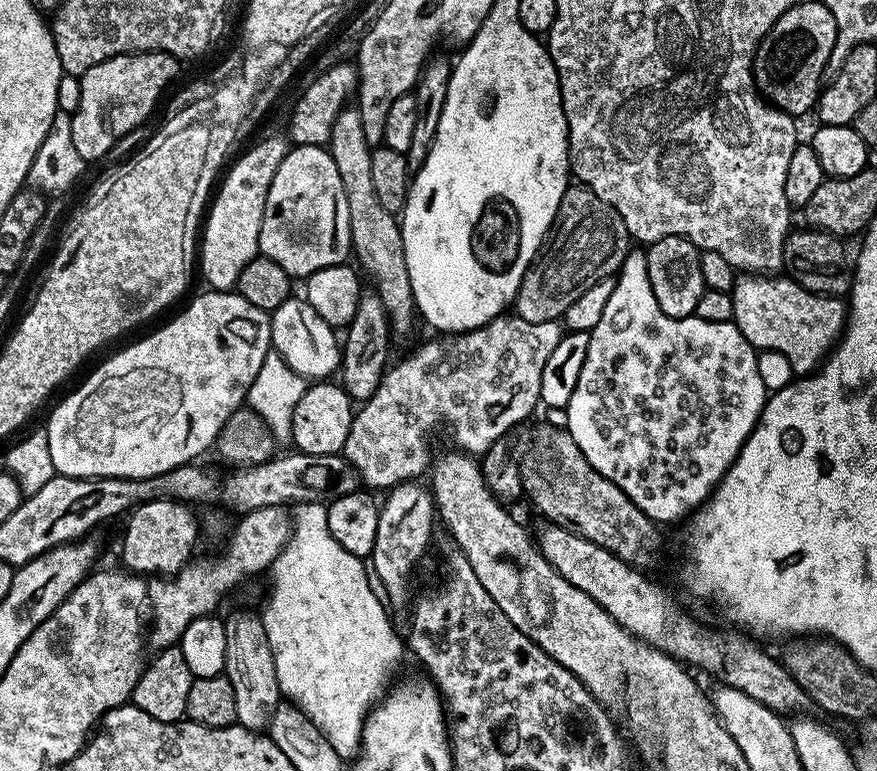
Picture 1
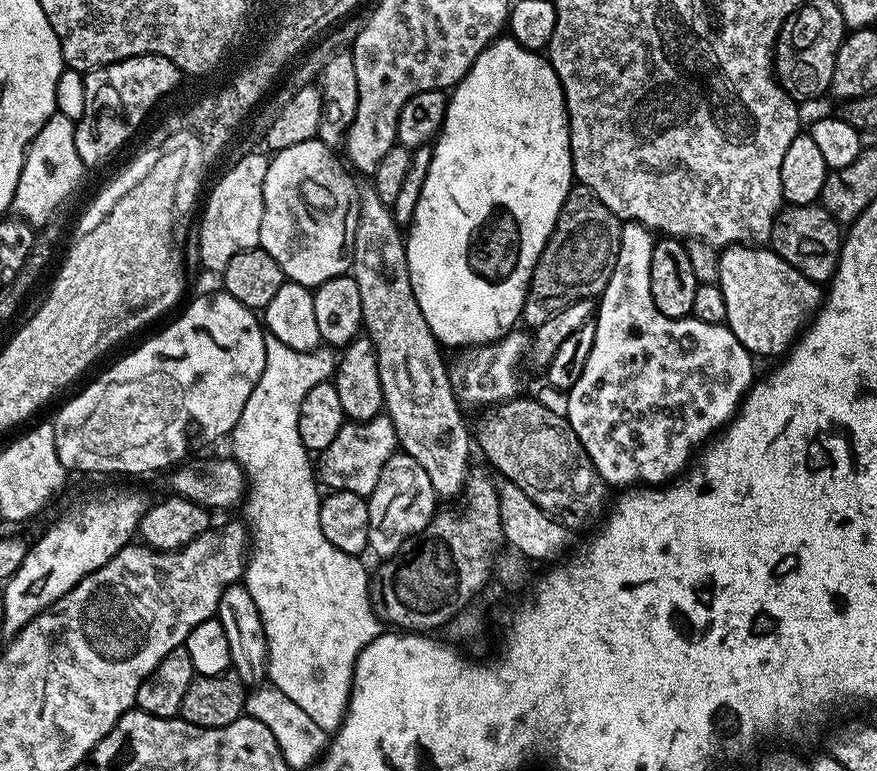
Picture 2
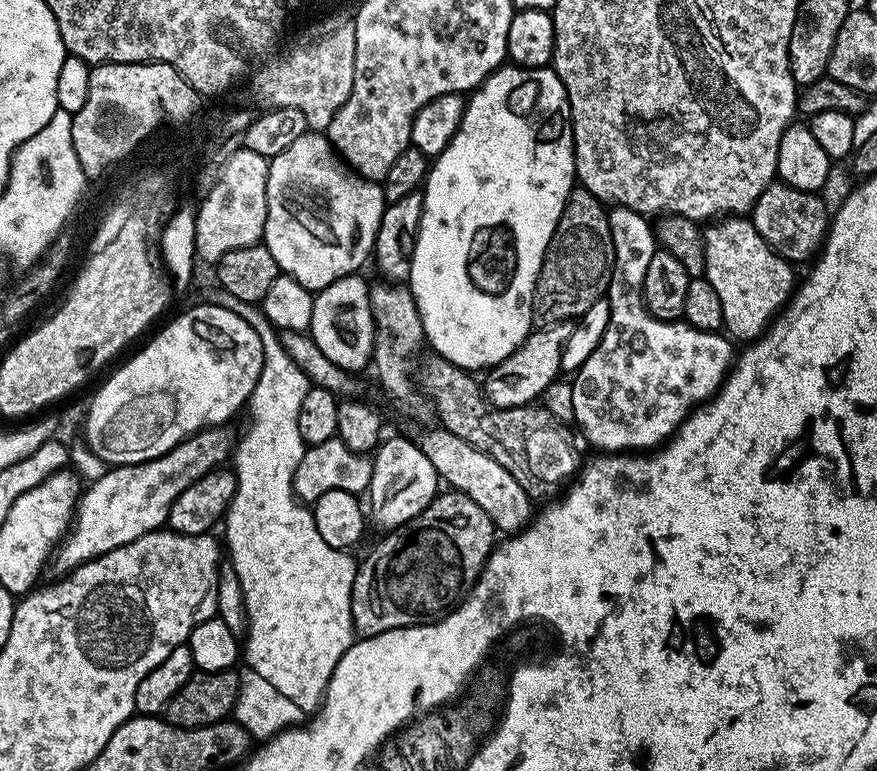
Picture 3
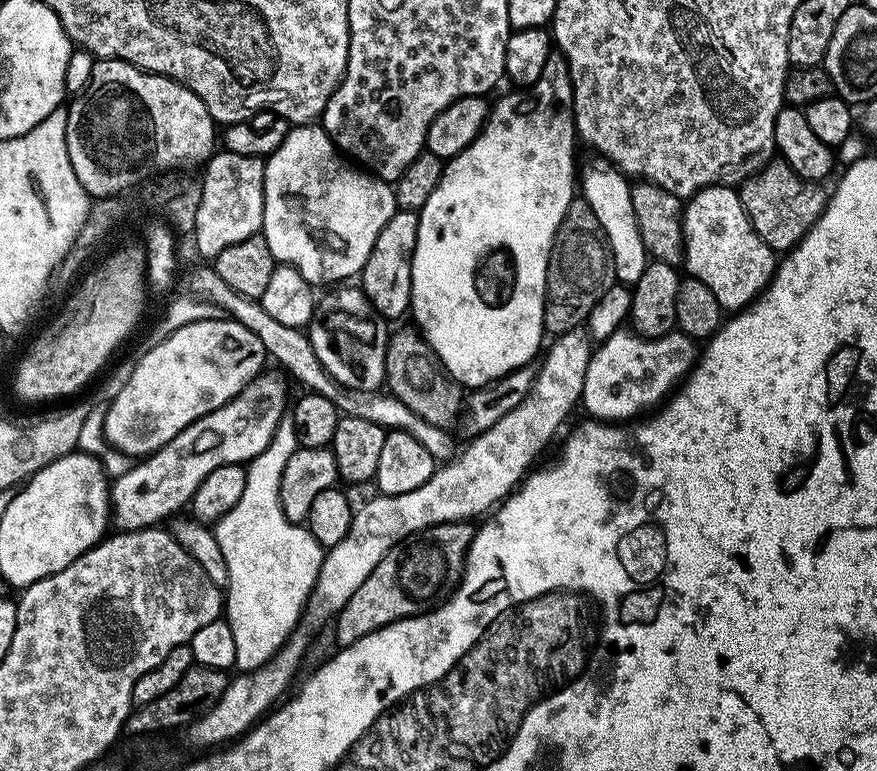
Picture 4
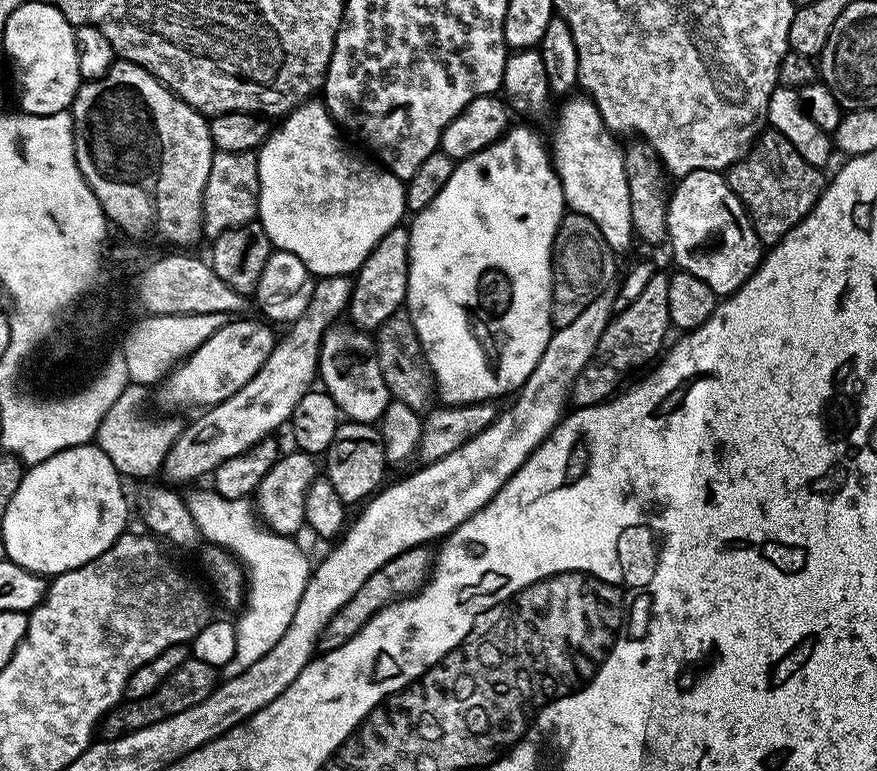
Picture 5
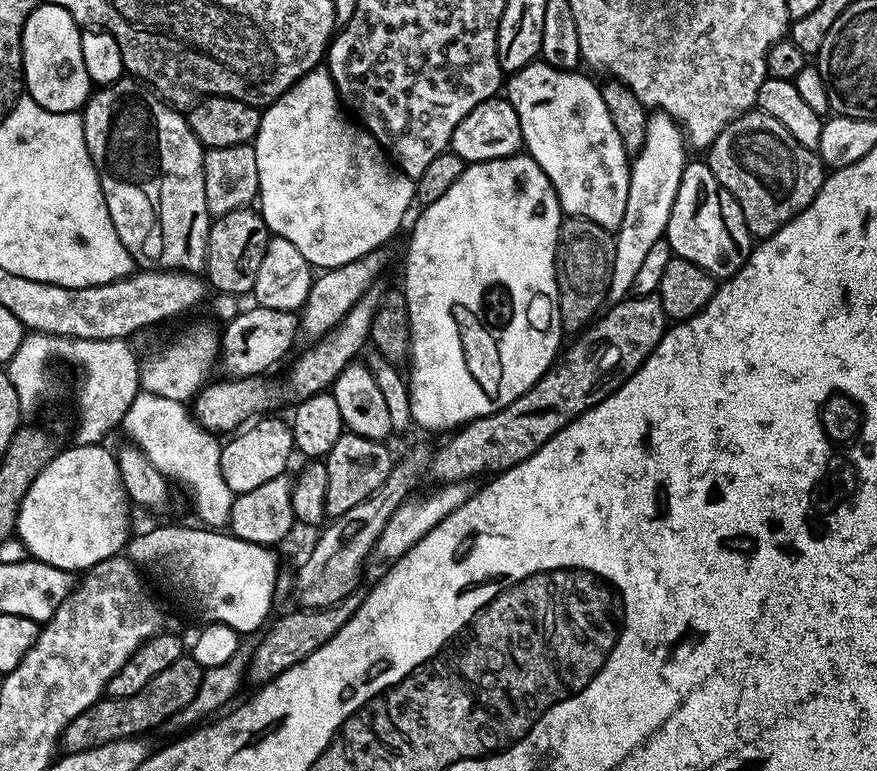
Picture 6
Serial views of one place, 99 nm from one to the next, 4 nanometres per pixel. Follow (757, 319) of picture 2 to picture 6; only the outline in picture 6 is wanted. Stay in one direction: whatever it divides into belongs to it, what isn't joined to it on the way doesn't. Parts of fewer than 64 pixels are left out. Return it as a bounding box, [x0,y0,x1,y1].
[666,159,754,282]

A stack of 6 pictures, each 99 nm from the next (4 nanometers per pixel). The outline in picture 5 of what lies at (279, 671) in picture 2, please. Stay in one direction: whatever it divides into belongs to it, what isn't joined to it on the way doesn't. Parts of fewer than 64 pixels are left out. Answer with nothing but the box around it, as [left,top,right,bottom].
[187,490,314,677]

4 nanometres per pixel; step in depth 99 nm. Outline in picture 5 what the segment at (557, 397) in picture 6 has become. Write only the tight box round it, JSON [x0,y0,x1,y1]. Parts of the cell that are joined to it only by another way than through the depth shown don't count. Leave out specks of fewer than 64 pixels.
[571,274,671,408]

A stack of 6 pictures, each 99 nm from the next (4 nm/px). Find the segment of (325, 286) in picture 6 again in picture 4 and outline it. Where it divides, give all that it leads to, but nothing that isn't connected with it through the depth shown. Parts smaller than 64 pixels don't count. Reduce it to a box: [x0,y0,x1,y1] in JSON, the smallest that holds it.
[110,372,290,532]

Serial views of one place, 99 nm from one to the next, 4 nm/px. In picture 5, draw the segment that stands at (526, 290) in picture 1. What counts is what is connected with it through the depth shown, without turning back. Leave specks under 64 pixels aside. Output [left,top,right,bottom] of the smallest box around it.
[552,210,618,329]

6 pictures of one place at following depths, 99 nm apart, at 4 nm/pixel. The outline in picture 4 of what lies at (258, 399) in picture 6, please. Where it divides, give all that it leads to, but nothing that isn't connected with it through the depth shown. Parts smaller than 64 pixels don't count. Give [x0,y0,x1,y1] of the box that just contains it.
[358,210,419,321]

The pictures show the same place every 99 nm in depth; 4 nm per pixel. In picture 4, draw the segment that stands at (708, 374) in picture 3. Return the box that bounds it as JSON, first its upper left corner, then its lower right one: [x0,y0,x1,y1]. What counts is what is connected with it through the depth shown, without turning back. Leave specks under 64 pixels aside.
[578,158,697,422]

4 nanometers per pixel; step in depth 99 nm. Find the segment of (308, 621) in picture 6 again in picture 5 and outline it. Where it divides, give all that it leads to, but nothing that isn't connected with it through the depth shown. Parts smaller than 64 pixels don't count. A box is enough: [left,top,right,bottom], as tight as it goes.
[319,546,434,653]

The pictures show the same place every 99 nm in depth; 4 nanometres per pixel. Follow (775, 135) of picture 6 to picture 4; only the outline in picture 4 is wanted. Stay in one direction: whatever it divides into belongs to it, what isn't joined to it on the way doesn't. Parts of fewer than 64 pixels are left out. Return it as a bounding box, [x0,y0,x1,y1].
[739,158,826,254]

